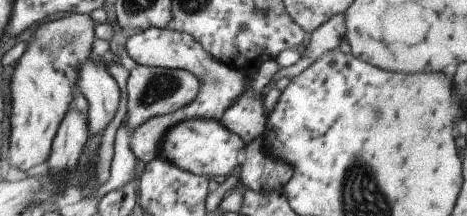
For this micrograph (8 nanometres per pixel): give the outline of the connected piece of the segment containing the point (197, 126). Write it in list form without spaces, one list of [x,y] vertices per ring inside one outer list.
[[[187,119],[177,126],[171,127],[162,145],[159,147],[159,159],[167,159],[169,163],[177,165],[179,169],[193,175],[213,177],[228,177],[239,165],[239,155],[246,145],[241,137],[231,133],[221,122],[209,119]]]

